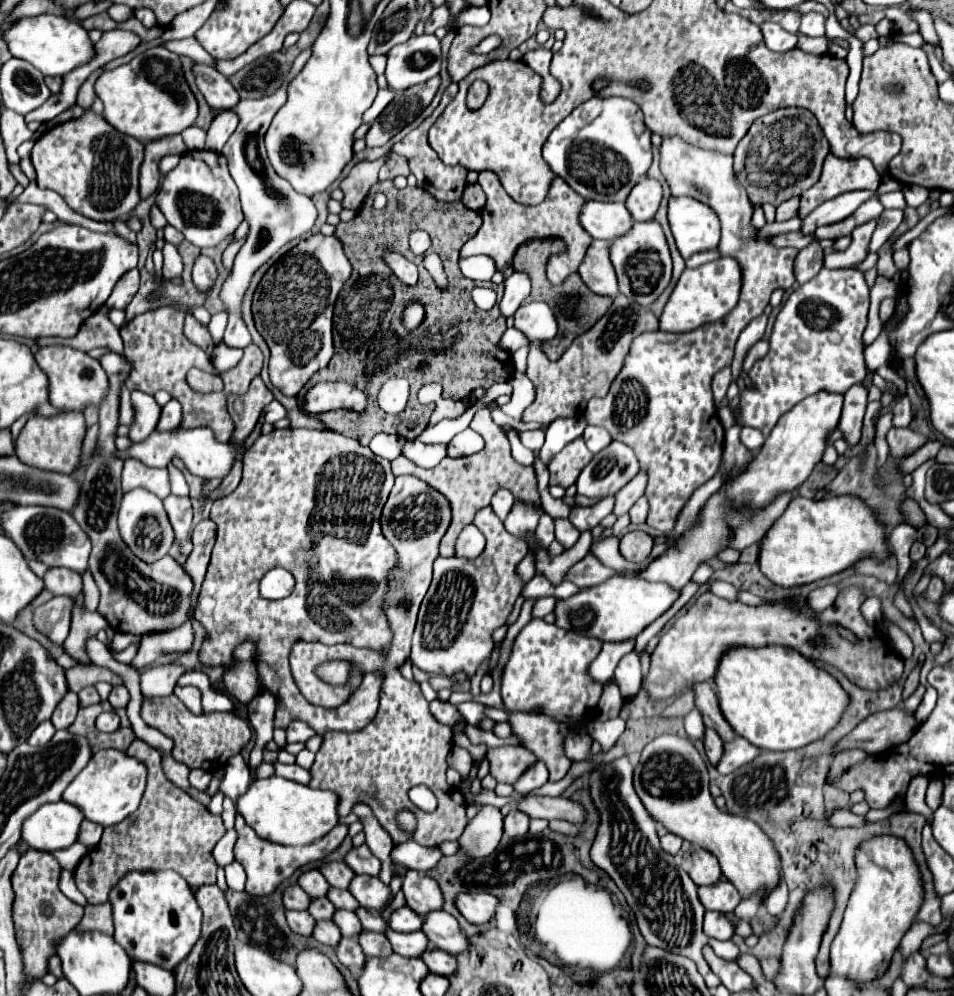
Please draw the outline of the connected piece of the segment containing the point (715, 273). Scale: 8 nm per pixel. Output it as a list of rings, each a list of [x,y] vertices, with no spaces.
[[[721,256],[695,270],[685,268],[663,308],[663,314],[659,316],[659,330],[679,332],[679,326],[701,326],[707,322],[721,320],[737,304],[739,290],[741,290],[741,266],[739,262],[735,262],[735,258]]]

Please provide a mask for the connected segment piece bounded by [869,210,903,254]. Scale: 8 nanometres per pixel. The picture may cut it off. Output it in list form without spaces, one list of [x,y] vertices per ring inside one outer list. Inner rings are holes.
[[[883,210],[883,214],[879,216],[879,222],[877,222],[877,228],[871,236],[871,242],[869,242],[869,254],[877,252],[889,240],[889,236],[897,230],[901,220],[903,220],[901,210]]]

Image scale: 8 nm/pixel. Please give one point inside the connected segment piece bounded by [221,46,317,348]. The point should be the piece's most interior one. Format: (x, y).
(277, 214)

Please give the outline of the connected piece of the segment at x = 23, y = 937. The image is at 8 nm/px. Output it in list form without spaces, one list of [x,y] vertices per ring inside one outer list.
[[[29,850],[19,860],[19,866],[11,878],[15,890],[13,920],[17,926],[17,942],[23,950],[25,972],[29,978],[43,978],[43,974],[47,974],[47,958],[53,956],[53,946],[49,946],[49,938],[53,938],[53,934],[57,934],[57,940],[63,938],[83,918],[83,908],[71,902],[59,890],[59,872],[61,868],[51,854]]]

